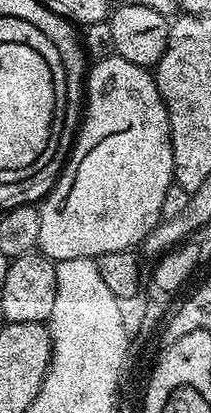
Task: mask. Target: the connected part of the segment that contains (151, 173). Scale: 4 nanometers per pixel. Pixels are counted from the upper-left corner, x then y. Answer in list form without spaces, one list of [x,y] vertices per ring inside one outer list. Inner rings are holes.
[[[115,54],[108,56],[105,60],[95,61],[91,65],[86,81],[86,107],[82,113],[83,120],[84,125],[80,128],[80,137],[77,138],[72,152],[70,148],[70,155],[67,157],[63,172],[60,173],[60,179],[56,181],[56,185],[39,205],[38,251],[40,255],[47,256],[53,262],[73,260],[83,256],[97,258],[110,251],[127,252],[135,249],[148,232],[161,222],[162,198],[166,198],[166,190],[174,182],[172,175],[172,135],[168,125],[168,111],[158,94],[155,75],[149,69],[140,68],[134,62],[126,62],[126,58]]]

